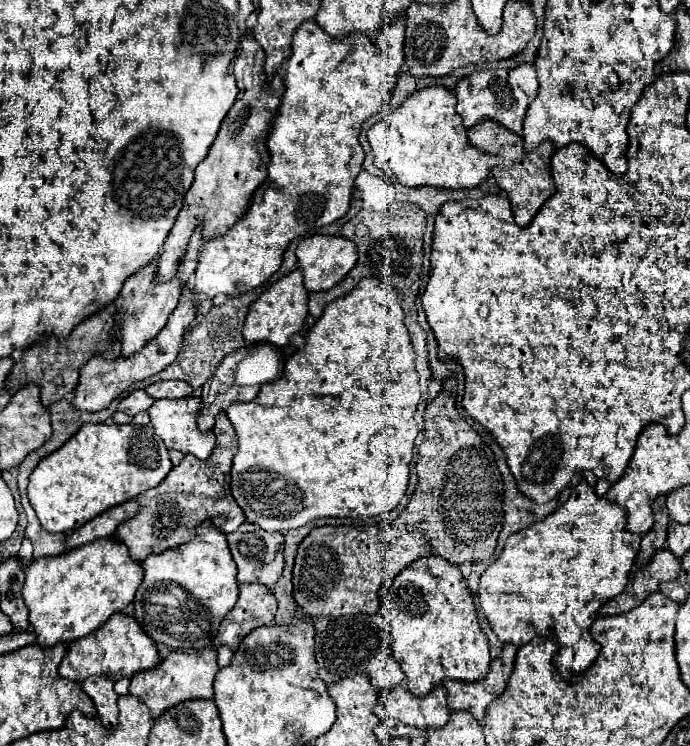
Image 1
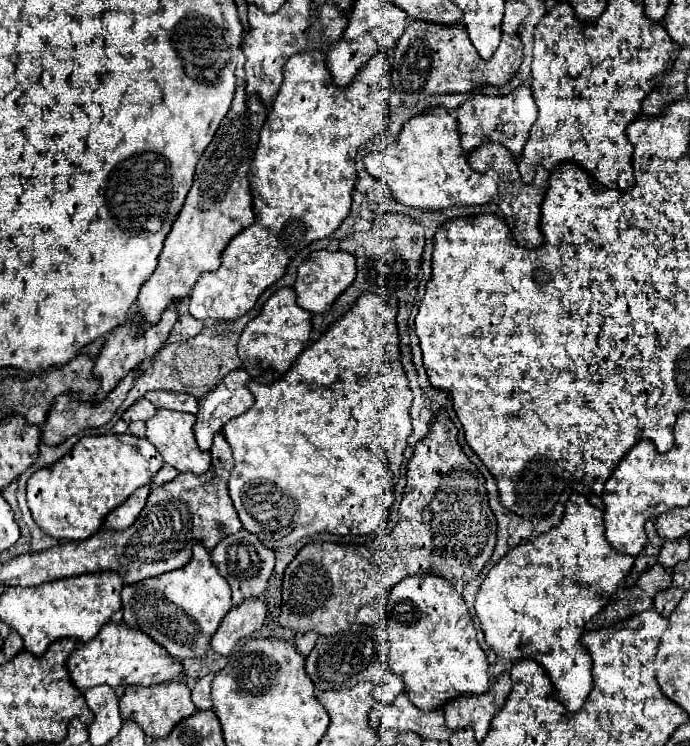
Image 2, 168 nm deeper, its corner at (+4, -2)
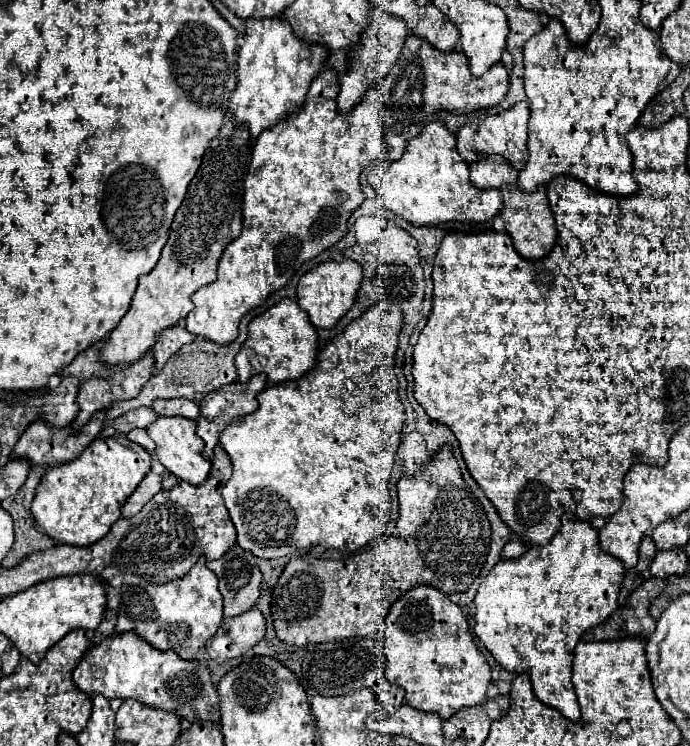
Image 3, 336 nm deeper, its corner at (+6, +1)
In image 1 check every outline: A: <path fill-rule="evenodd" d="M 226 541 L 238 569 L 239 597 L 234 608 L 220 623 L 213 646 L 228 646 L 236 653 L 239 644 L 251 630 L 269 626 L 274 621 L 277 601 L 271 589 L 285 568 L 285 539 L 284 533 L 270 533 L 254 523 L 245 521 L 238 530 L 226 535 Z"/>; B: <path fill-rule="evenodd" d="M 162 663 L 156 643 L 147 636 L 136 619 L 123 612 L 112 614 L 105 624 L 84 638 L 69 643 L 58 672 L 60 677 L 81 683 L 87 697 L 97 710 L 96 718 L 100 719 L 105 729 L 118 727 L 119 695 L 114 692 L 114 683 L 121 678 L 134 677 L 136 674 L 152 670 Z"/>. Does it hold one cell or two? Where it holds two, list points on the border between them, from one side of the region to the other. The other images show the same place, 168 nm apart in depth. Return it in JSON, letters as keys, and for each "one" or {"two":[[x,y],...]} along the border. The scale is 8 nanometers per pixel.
{"A":{"two":[[239,585],[256,582],[270,589]]},"B":{"two":[[115,680],[106,676],[96,675],[87,677],[81,683]]}}

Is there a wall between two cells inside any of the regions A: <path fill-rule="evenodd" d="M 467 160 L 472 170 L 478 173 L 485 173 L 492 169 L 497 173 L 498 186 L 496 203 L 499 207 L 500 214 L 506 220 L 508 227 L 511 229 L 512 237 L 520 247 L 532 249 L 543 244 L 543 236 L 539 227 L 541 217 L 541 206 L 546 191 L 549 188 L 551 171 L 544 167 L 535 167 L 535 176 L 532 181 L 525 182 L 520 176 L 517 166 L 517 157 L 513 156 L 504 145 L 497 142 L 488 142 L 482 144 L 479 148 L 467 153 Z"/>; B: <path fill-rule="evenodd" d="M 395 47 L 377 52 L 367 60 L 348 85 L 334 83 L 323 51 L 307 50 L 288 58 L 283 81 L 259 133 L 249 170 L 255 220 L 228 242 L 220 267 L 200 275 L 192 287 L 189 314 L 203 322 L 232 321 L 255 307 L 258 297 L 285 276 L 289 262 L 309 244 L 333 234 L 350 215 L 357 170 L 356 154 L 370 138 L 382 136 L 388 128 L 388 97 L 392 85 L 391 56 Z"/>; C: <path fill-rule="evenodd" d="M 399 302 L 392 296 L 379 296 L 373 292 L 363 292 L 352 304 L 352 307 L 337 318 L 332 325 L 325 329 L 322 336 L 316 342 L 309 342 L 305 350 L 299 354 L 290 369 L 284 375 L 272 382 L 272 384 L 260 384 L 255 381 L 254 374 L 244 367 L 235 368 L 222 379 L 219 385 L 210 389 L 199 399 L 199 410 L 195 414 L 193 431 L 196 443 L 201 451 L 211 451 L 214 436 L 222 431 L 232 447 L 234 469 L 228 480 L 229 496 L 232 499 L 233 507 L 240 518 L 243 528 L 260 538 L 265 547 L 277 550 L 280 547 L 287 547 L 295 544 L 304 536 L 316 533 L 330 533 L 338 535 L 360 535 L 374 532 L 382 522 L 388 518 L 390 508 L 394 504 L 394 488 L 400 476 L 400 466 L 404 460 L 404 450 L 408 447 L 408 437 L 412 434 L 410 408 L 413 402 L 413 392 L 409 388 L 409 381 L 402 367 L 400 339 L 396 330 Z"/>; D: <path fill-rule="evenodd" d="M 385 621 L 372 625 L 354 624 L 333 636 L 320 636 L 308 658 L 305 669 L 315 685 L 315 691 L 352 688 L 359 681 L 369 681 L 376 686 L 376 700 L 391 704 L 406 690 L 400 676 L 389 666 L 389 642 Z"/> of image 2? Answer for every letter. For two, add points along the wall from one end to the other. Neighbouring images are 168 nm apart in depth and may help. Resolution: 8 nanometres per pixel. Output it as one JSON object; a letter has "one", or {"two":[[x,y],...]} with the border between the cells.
{"A":"one","B":"one","C":{"two":[[254,378],[247,386],[254,397],[252,405],[242,413],[232,417],[221,430]]},"D":"one"}

